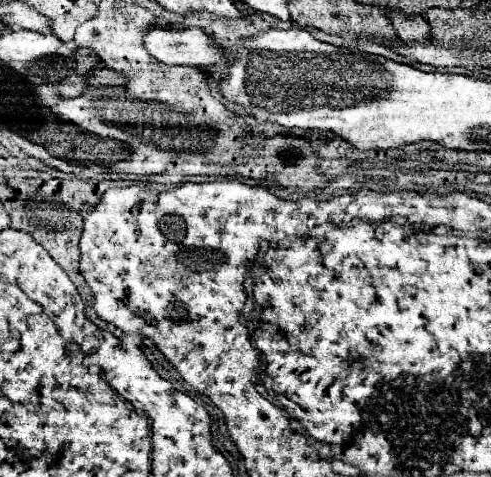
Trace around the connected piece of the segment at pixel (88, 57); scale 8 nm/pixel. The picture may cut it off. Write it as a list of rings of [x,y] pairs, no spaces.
[[[77,50],[77,72],[79,74],[87,74],[91,72],[93,68],[99,66],[99,60],[95,58],[93,52],[83,52],[83,50]]]

